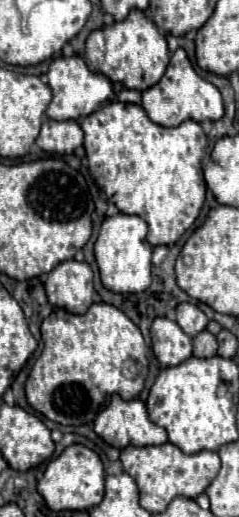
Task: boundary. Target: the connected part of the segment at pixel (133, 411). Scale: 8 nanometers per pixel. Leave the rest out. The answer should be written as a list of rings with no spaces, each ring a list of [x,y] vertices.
[[[119,395],[111,397],[111,403],[97,415],[95,431],[113,447],[127,445],[163,445],[167,431],[155,425],[141,399],[125,401]]]

